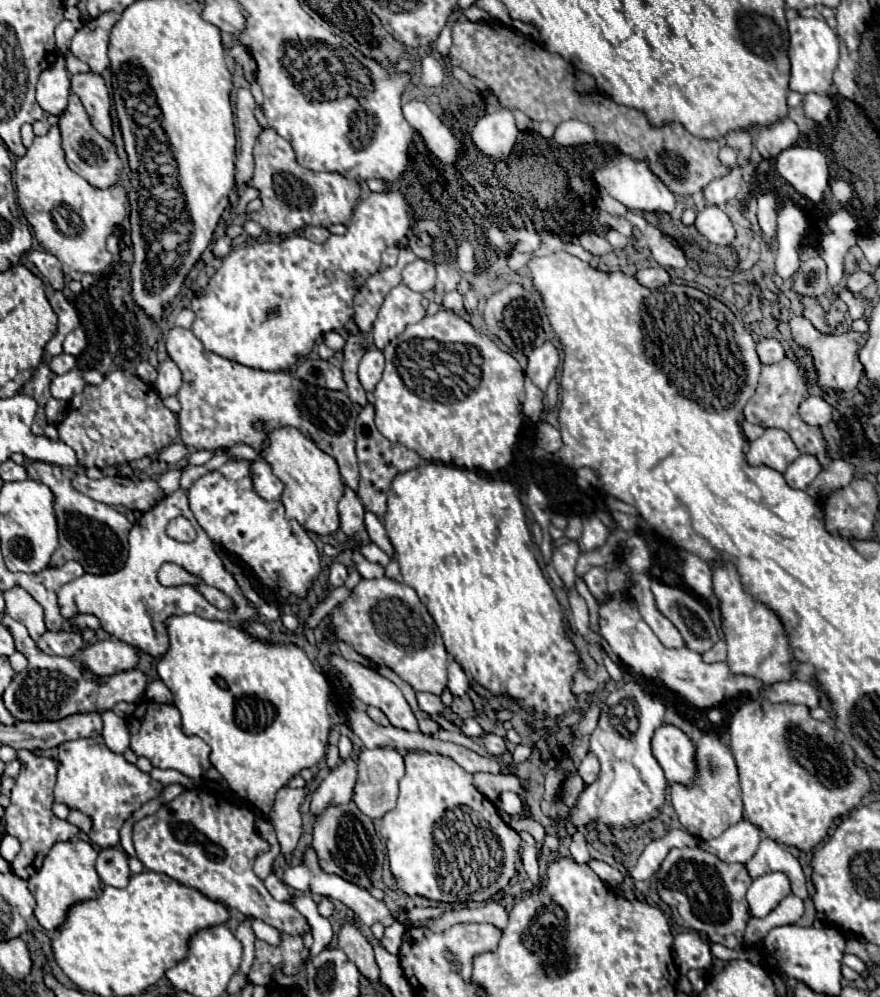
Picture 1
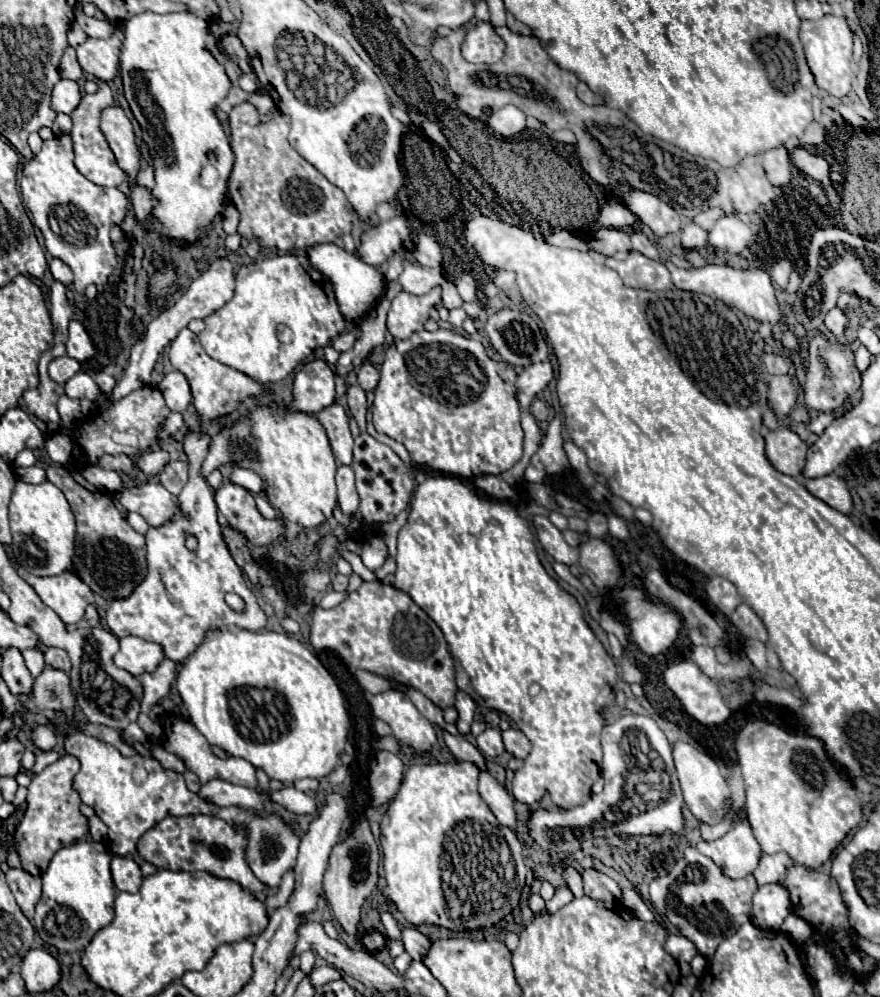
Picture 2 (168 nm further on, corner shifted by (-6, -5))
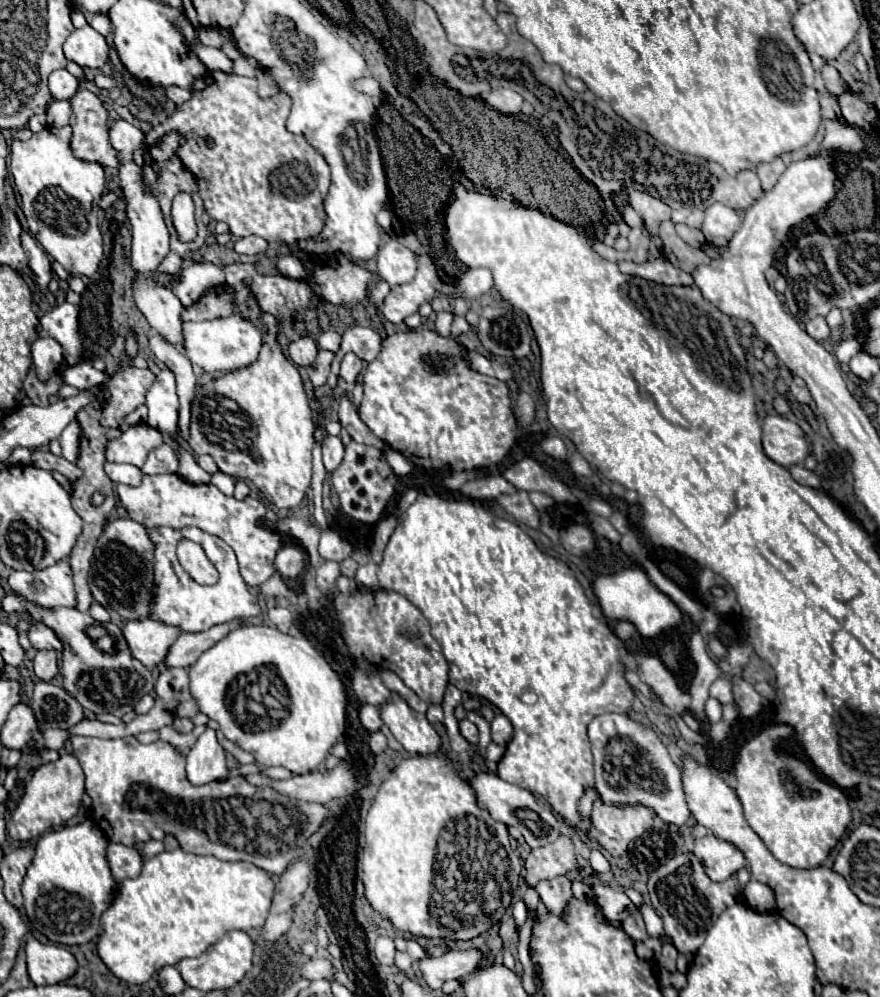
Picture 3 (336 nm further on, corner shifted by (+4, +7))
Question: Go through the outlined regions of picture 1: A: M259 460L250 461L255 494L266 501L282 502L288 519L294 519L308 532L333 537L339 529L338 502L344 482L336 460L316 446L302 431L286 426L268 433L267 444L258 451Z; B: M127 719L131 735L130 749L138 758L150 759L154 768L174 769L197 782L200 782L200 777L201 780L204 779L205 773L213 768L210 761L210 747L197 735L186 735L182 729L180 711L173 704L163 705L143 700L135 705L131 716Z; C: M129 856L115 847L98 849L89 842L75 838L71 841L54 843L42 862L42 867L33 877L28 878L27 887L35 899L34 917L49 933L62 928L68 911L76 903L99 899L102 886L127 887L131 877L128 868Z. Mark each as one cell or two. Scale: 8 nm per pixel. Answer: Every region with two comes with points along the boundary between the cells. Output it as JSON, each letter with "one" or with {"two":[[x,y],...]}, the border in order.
{"A":{"two":[[260,459],[270,467],[273,474],[281,482],[280,499]]},"B":"one","C":{"two":[[99,849],[94,867],[102,885]]}}

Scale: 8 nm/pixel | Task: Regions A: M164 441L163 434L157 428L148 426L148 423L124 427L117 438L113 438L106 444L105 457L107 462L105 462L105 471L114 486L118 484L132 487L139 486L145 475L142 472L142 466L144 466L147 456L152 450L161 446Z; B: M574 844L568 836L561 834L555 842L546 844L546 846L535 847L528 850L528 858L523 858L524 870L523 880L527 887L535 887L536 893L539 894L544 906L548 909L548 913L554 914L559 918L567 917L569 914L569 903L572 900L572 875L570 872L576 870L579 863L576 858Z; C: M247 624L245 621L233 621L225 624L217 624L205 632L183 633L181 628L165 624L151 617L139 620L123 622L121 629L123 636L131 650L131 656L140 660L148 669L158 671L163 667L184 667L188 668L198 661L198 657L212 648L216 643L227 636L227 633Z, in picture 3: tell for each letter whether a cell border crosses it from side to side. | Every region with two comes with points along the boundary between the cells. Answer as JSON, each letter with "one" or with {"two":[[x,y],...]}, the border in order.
{"A":{"two":[[107,462],[132,463],[141,469]]},"B":{"two":[[569,876],[560,874],[542,879],[535,887]]},"C":{"two":[[183,633],[167,651],[163,662],[165,666]]}}

